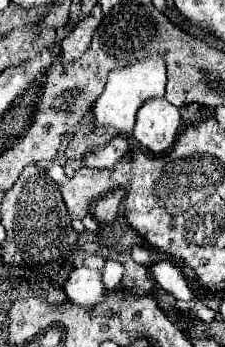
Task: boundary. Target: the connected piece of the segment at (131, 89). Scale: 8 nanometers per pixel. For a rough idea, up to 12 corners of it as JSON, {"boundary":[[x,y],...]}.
{"boundary":[[160,54],[116,68],[94,120],[126,136],[138,108],[166,92]]}

